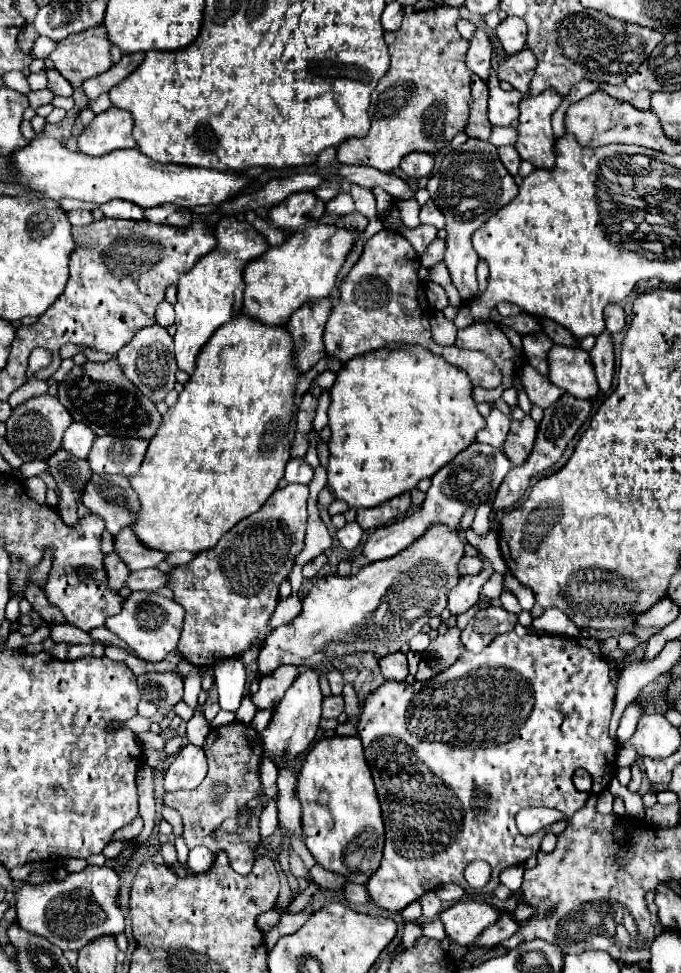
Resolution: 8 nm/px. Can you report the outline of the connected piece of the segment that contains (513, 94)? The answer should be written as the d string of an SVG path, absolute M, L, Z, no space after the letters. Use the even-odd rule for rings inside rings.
M493 68L488 79L488 87L490 87L490 101L488 101L490 123L495 126L510 125L519 116L518 104L524 95L520 91L502 91Z

